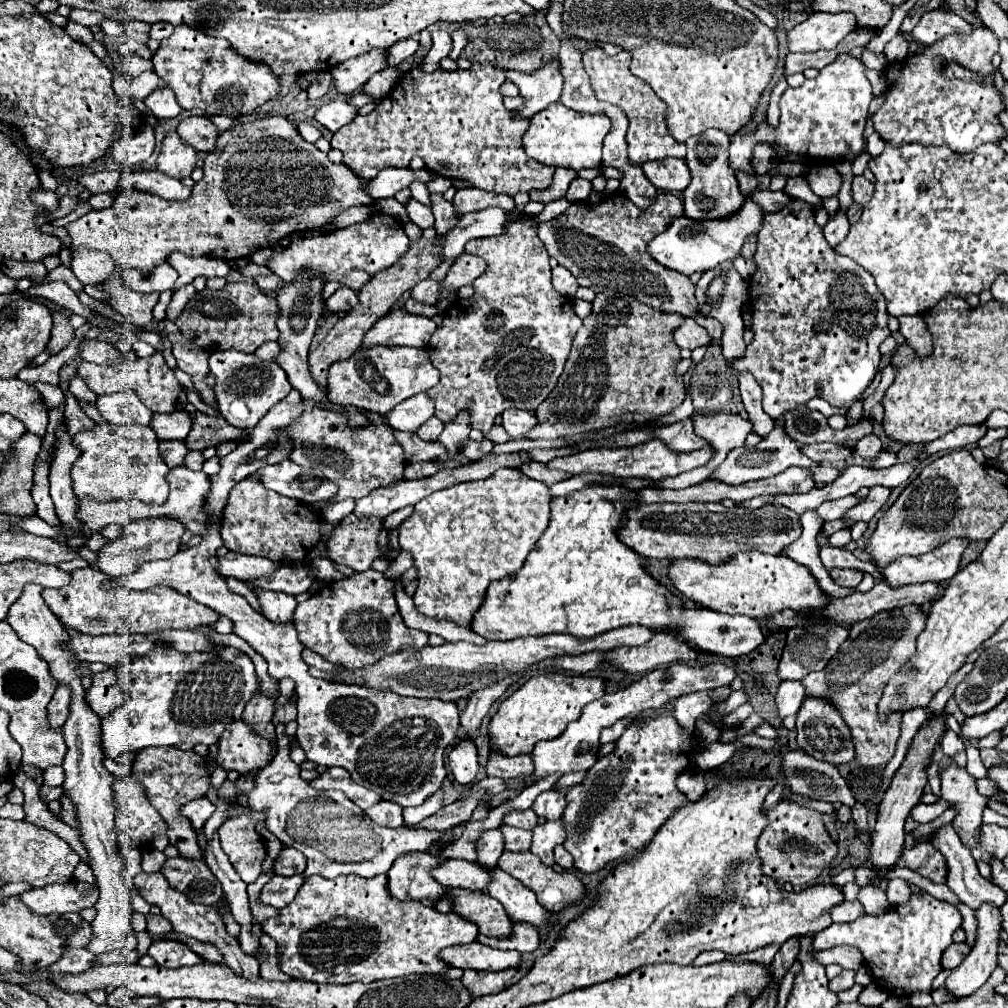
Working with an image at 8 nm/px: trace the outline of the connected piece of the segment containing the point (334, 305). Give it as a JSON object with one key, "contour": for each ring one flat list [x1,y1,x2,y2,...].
{"contour":[[341,286,331,298,325,300,325,308,329,312,347,312,351,310,351,306,355,306,359,300,357,300,357,292,347,288,347,286]]}

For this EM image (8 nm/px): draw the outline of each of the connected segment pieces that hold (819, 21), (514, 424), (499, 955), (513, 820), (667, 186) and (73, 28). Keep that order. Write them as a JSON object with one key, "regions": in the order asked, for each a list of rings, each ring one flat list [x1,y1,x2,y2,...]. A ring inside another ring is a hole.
{"regions":[[[815,12,805,22,787,32,789,52,817,52,821,48,835,48,855,26,853,14,825,14]],[[505,410,503,414,503,428,507,430,507,434,513,438,513,440,521,440,525,438,525,434,535,426,539,424,537,416,533,412,527,412,527,410]],[[477,940,471,944,445,948,439,956,455,968,463,968,463,970,475,968,475,970,485,970,485,972,501,972,507,968,517,968,523,962,523,954,519,954,517,950,491,948]],[[529,808,529,810,523,810,523,812,509,812,505,818,503,818,503,824,509,824,509,826,515,826,515,828,523,828,523,830,533,830,537,826,537,814]],[[683,158,653,160,645,162,641,168,653,186,661,192,683,192,691,182,691,174]],[[70,21,69,24,65,27,65,31,73,40,85,45,88,45,94,40,94,35,88,27,82,26,75,22]]]}

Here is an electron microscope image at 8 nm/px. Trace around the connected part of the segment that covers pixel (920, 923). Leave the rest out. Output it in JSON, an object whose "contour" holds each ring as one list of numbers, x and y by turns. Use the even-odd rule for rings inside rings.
{"contour":[[913,894,907,904,895,906,879,918,865,914,851,924,831,924,831,926,827,926,825,930,821,930,813,936,813,948,815,950,825,950,825,948,841,946,841,944,855,946,863,954,865,966,871,972,871,978,877,986,885,988,893,996,911,996,913,992,931,992,931,984,933,984,935,976,943,970,943,966,941,966,943,950,953,942,953,932,959,926,961,926,961,914,955,906,951,906,947,902,941,902,941,900,937,900,929,894,923,894,923,896]]}

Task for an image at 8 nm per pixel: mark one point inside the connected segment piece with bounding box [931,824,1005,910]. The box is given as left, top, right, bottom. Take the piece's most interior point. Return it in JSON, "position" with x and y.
{"position":[963,878]}

